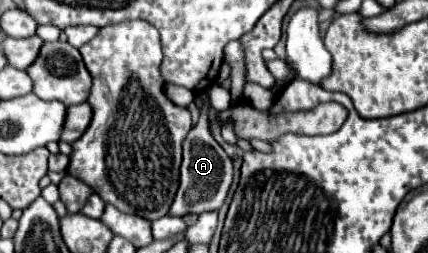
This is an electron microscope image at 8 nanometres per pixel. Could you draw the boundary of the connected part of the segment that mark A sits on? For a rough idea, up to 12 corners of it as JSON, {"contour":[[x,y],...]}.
{"contour":[[209,98],[183,140],[169,214],[219,210],[233,162],[209,132]]}

